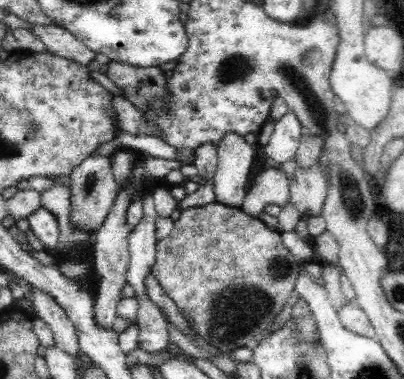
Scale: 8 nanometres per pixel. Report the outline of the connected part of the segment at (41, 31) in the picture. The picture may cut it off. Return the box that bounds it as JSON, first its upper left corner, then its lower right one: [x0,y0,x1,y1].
[32,23,96,65]

